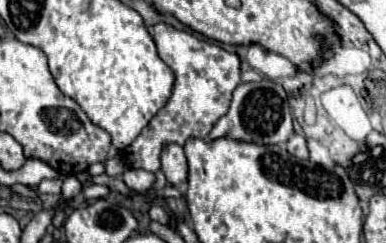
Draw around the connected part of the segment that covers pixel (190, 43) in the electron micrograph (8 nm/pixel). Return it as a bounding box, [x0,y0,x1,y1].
[122,22,240,172]

